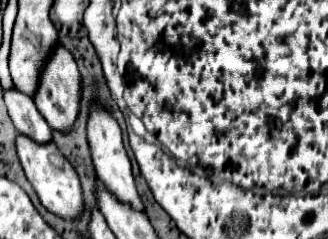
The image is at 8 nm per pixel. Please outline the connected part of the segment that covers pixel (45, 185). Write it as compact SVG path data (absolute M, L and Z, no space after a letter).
M18 135L16 153L18 153L20 165L26 173L26 179L32 183L34 191L38 193L42 205L48 211L60 215L62 219L74 219L74 217L78 217L78 213L82 213L84 205L82 205L82 191L80 191L78 175L74 171L74 167L64 159L64 155L56 149L54 143L40 145L40 143L32 143L30 137Z

